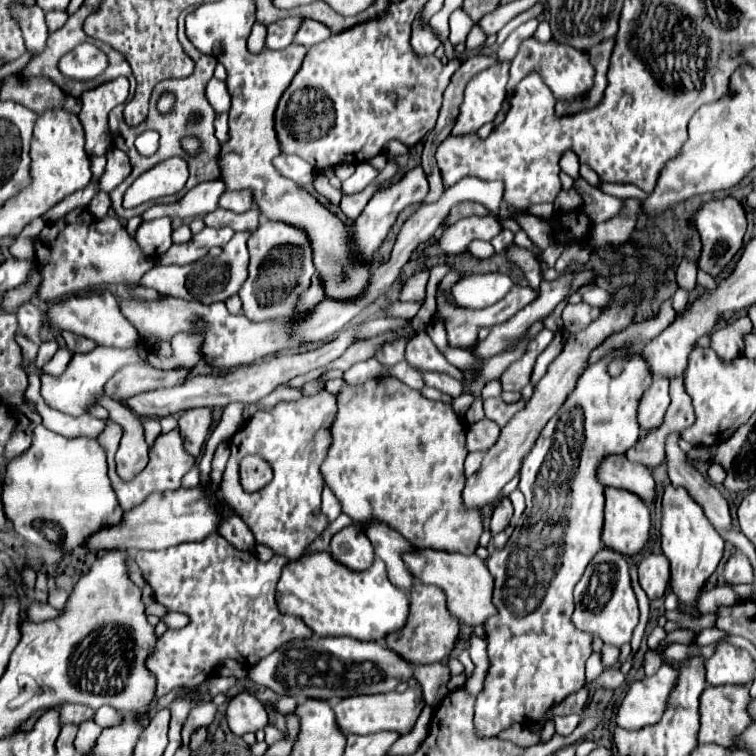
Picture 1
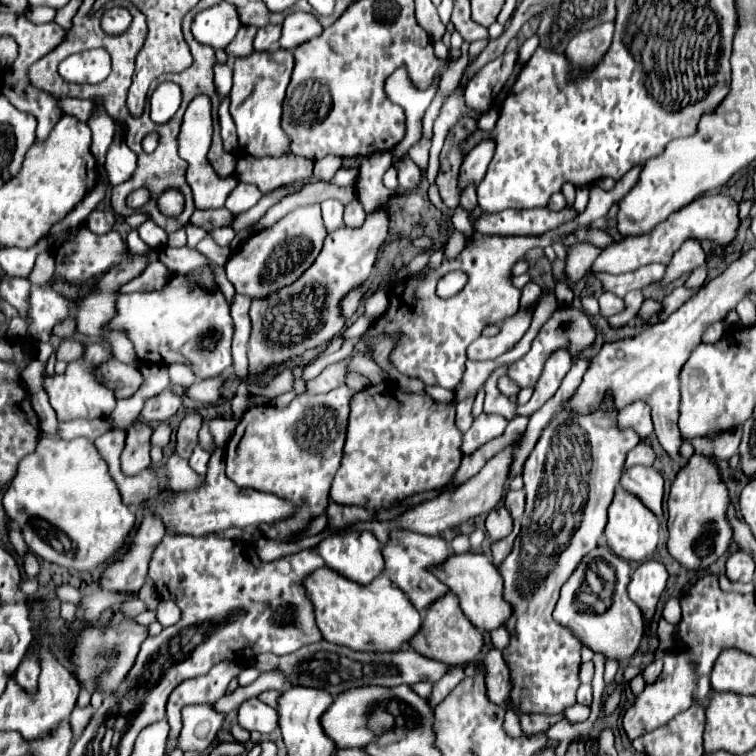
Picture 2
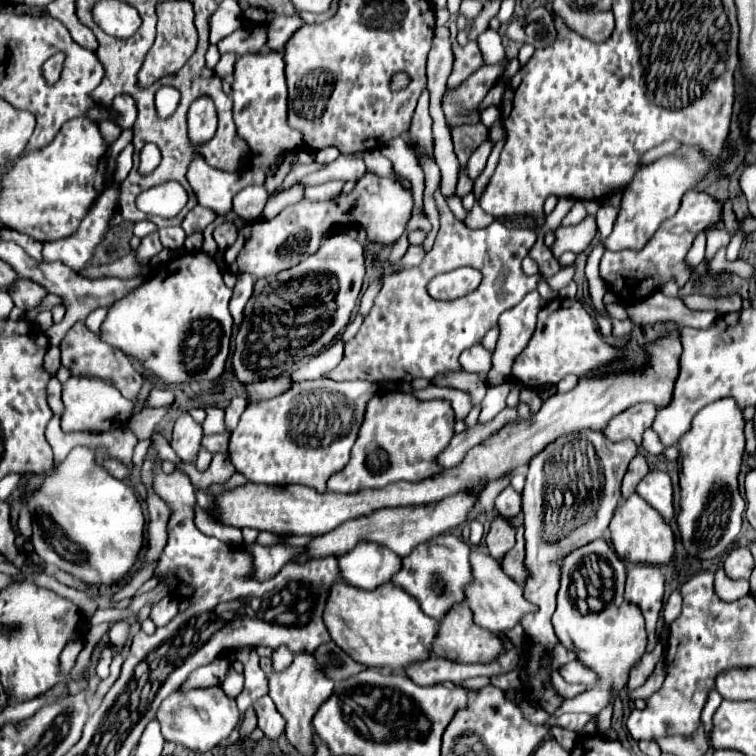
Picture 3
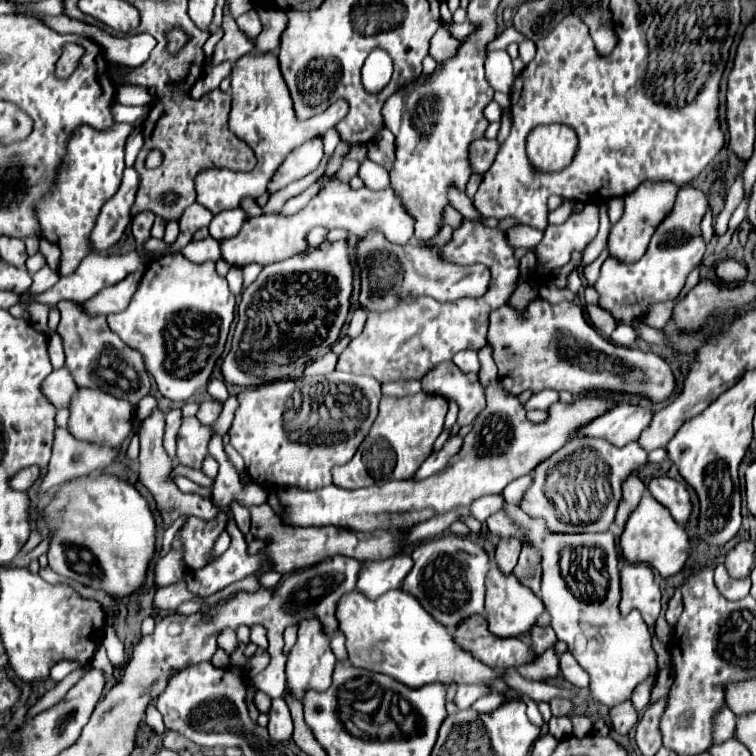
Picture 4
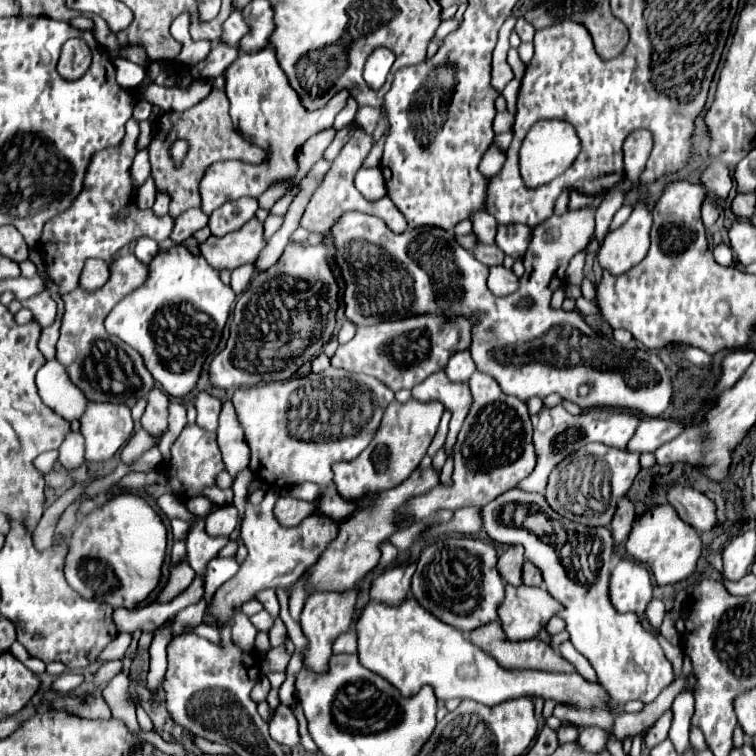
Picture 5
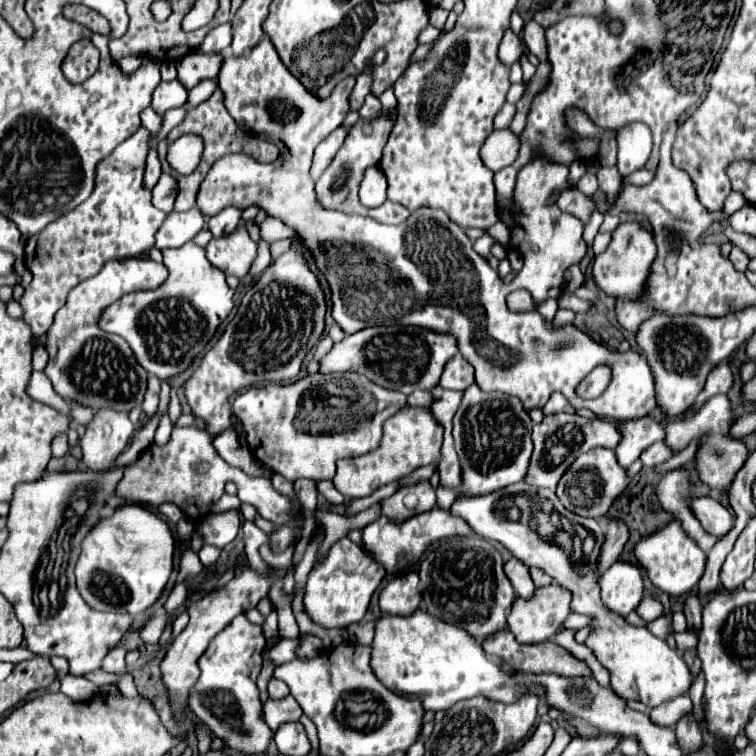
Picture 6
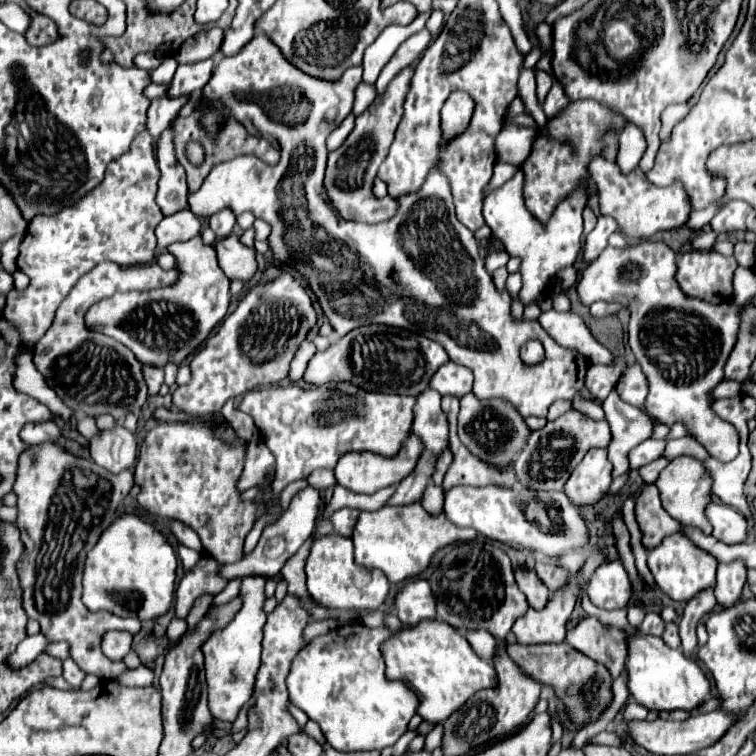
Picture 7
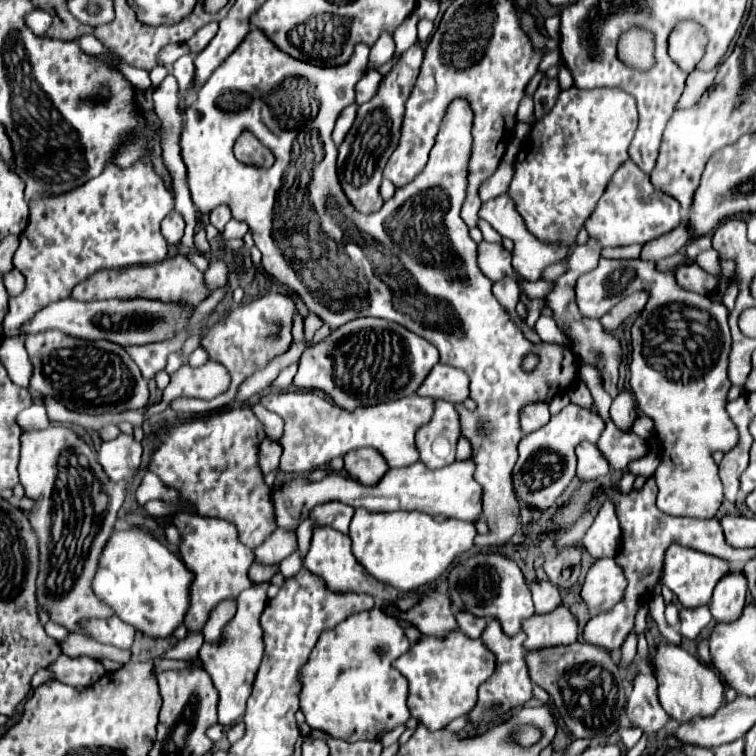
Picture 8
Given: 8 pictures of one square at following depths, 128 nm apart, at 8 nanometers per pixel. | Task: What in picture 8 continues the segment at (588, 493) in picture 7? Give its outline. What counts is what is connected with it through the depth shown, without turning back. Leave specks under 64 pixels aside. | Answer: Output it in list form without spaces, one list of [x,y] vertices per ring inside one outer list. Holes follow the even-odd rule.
[[[582,442],[576,446],[576,458],[578,458],[576,476],[580,480],[598,480],[598,478],[608,476],[608,472],[610,472],[606,458],[590,442]]]

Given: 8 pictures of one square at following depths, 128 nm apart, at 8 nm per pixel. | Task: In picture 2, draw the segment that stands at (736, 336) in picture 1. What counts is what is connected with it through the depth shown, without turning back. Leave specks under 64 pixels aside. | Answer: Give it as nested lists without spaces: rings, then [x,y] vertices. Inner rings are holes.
[[[716,322],[716,324],[712,324],[710,328],[704,330],[704,334],[702,334],[702,342],[710,342],[710,344],[714,344],[714,342],[718,342],[718,340],[724,336],[724,332],[726,332],[726,324],[724,324],[724,322]]]

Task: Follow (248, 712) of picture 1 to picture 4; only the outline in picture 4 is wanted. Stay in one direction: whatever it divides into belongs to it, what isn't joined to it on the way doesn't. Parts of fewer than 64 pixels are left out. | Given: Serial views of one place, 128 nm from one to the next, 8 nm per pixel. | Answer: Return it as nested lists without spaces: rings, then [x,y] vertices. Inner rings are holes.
[[[284,698],[272,700],[272,708],[268,714],[270,714],[270,722],[268,722],[270,736],[280,742],[290,740],[292,738],[292,718],[290,718],[290,710]]]

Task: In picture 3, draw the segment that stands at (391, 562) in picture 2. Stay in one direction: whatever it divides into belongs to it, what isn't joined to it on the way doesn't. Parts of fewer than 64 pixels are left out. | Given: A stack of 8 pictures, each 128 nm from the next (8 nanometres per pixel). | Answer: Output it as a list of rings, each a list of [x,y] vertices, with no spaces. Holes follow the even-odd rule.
[[[440,534],[408,554],[402,560],[402,570],[392,578],[392,582],[412,594],[424,614],[440,622],[454,604],[466,602],[464,590],[474,582],[470,570],[470,544],[454,534]]]

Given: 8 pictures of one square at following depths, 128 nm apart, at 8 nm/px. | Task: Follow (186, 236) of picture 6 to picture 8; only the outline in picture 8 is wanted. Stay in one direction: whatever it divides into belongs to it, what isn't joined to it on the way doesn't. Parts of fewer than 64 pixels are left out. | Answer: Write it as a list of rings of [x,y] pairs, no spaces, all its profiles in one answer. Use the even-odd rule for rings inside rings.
[[[170,212],[164,220],[162,220],[162,234],[168,240],[168,244],[178,244],[184,236],[184,218],[178,212]]]

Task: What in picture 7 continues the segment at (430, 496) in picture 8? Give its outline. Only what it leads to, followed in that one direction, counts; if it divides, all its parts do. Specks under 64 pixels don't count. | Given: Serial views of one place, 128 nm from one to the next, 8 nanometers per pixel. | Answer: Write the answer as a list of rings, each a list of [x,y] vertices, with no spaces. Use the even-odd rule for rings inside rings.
[[[452,486],[444,492],[444,514],[456,526],[474,528],[486,538],[498,540],[516,550],[526,550],[536,558],[554,564],[562,550],[582,546],[588,540],[588,530],[580,510],[564,492],[536,492],[522,486],[516,486],[514,490],[500,486]]]

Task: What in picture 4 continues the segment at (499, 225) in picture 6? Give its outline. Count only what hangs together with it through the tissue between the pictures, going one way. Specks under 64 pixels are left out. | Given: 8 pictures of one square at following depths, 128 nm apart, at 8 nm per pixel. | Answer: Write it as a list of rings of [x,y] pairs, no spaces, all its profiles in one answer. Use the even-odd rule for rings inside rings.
[[[518,224],[518,226],[510,228],[510,230],[506,230],[506,238],[508,238],[508,244],[512,248],[528,248],[528,250],[532,250],[542,240],[542,232]]]

